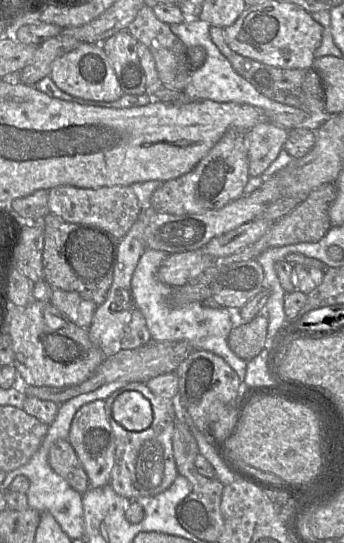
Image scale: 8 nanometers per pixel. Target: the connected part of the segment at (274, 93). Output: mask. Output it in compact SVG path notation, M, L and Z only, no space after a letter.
M211 26L209 33L213 43L227 58L235 72L251 83L259 93L273 101L299 108L307 113L326 112L324 84L315 69L282 69L263 64L232 51L226 42L224 28Z

